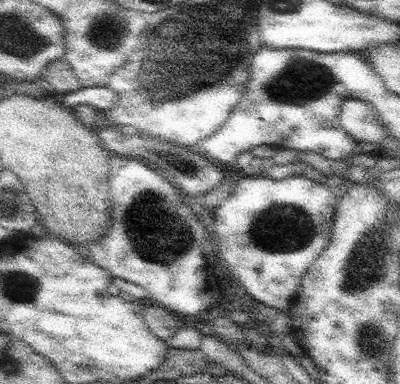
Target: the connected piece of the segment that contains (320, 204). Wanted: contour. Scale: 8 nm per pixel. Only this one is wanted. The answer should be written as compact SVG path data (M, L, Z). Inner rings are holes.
M262 174L258 178L238 178L232 194L216 210L212 210L206 222L210 228L210 240L216 244L218 264L228 272L228 276L238 280L244 292L260 304L276 308L276 312L284 312L290 308L292 298L300 292L300 282L306 268L310 268L310 264L318 260L320 252L326 248L332 234L336 208L336 190L332 184L318 184L304 176L268 180Z

